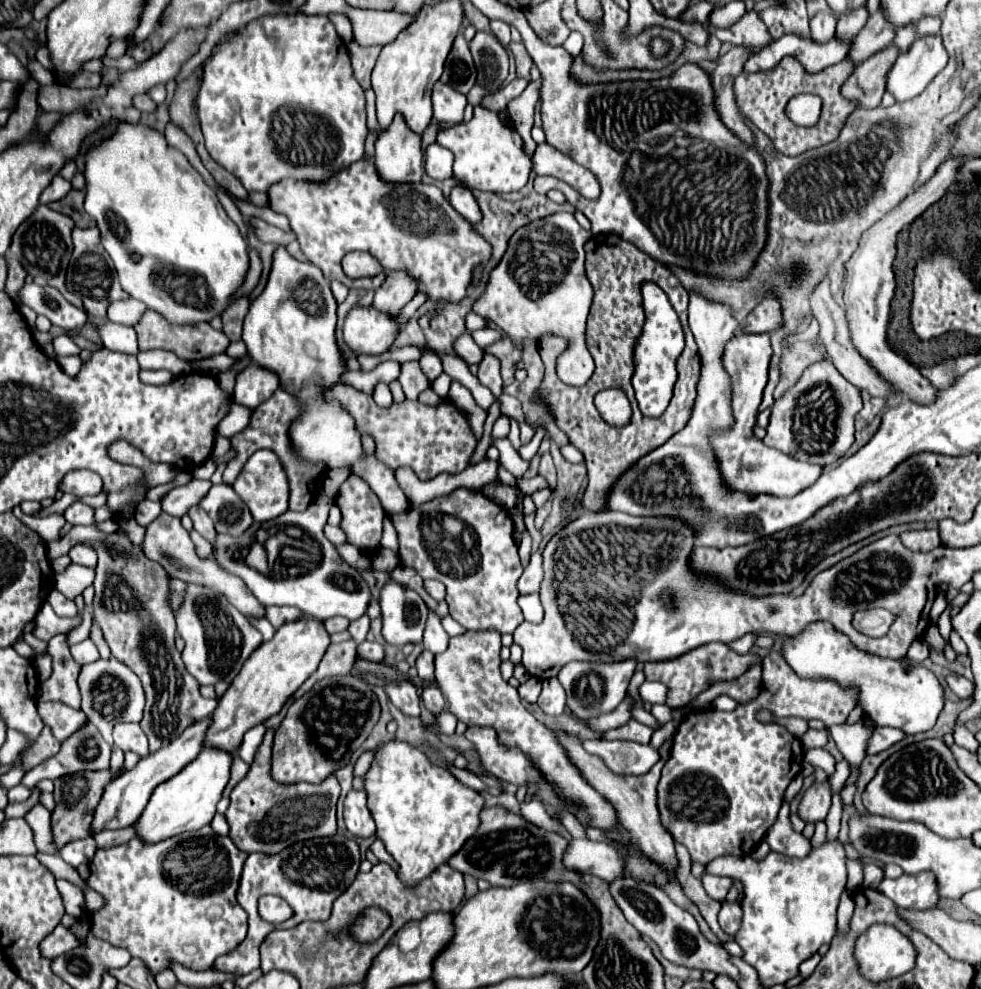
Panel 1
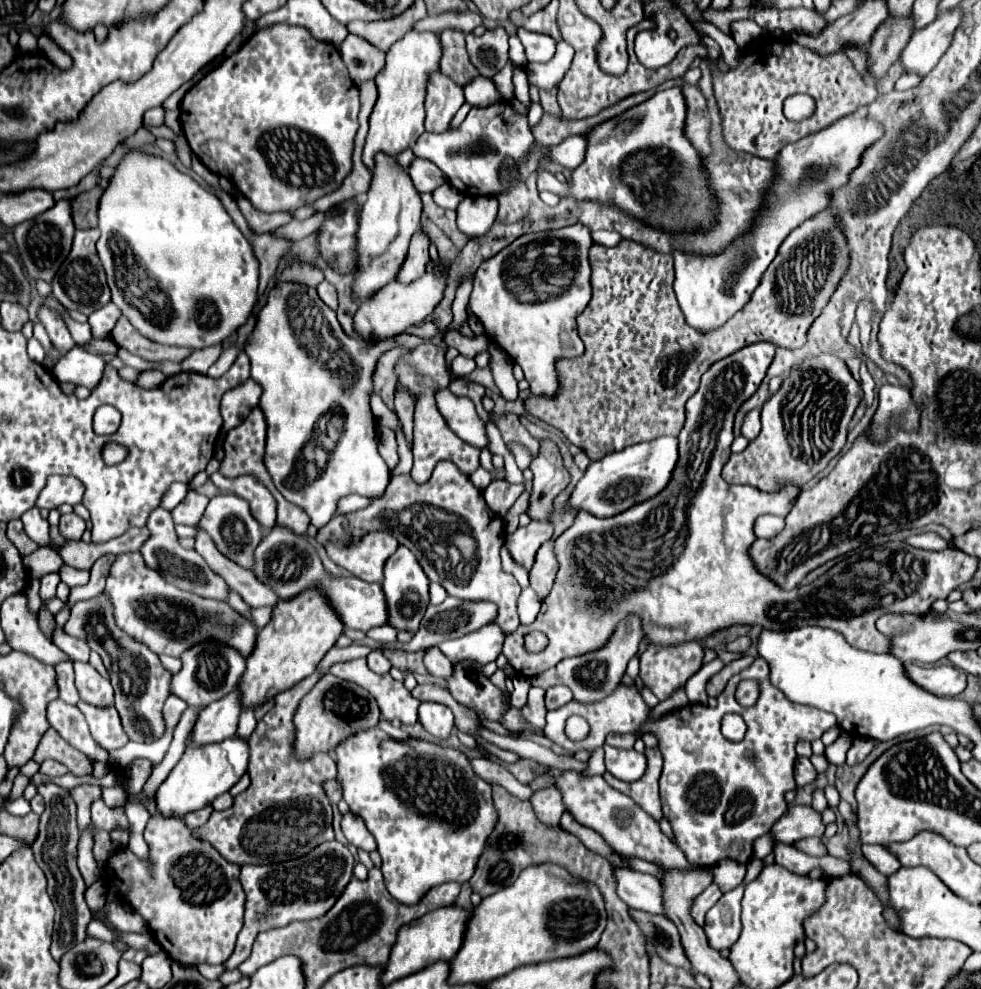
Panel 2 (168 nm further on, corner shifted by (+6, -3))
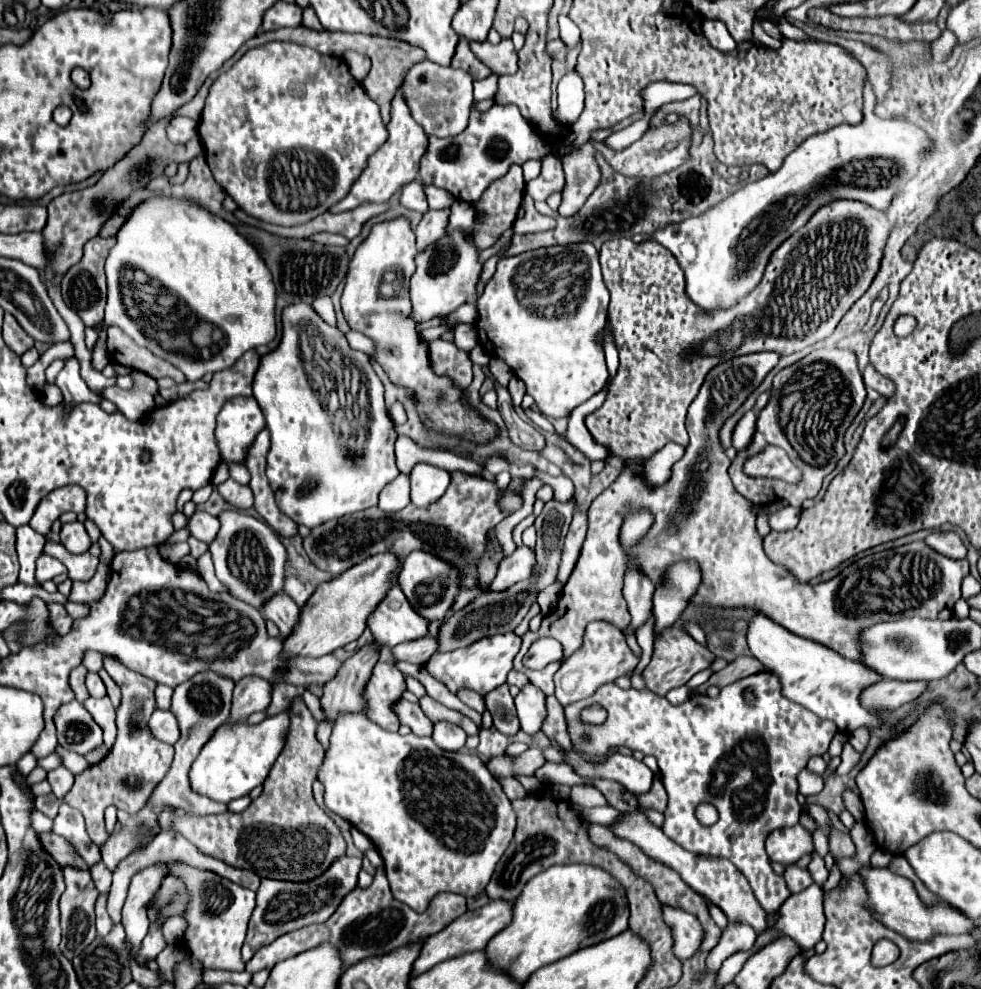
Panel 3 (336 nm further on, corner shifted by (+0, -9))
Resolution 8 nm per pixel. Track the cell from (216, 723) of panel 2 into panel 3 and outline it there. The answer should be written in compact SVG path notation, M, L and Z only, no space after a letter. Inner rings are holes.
M249 676L237 682L229 722L243 722L253 712L265 712L271 704L271 690L273 684L259 676Z

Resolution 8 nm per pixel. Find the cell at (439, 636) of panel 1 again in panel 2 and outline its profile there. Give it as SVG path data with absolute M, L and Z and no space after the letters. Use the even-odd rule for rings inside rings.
M431 646L425 650L423 662L425 662L429 674L433 674L433 676L445 678L451 674L451 662L447 662L447 658L443 656L443 652L437 646Z

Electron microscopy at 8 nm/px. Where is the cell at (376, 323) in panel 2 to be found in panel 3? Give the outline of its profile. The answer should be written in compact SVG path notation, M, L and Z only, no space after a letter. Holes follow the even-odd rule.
M457 228L451 234L445 234L435 244L429 244L425 250L415 256L415 276L411 280L411 302L415 322L425 322L437 316L447 316L457 310L461 304L471 300L477 292L477 282L481 276L483 264L479 262L479 248L469 238L469 230Z

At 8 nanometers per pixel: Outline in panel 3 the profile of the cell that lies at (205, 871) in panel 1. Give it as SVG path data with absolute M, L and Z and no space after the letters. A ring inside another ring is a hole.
M175 862L171 866L171 874L187 880L189 886L189 910L185 912L185 920L189 924L183 944L197 958L205 968L219 968L219 970L245 970L245 962L241 962L241 946L247 932L247 922L255 908L255 892L249 888L237 886L227 878L221 878L213 872L197 870L189 864Z

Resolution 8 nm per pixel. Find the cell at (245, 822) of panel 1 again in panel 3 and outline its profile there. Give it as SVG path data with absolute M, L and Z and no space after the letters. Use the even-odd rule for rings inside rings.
M297 698L291 706L287 744L263 784L263 794L245 812L179 818L173 814L173 808L166 808L159 817L160 826L179 830L201 854L235 868L253 870L261 878L309 882L321 876L337 858L345 856L345 840L335 822L317 806L311 792L325 754L315 738L315 728L317 722L311 718L305 702Z

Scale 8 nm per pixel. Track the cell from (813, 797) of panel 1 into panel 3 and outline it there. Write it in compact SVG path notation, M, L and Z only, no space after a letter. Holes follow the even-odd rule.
M799 824L789 830L775 830L765 840L765 850L771 862L783 864L783 866L795 864L801 856L813 852L811 834Z

